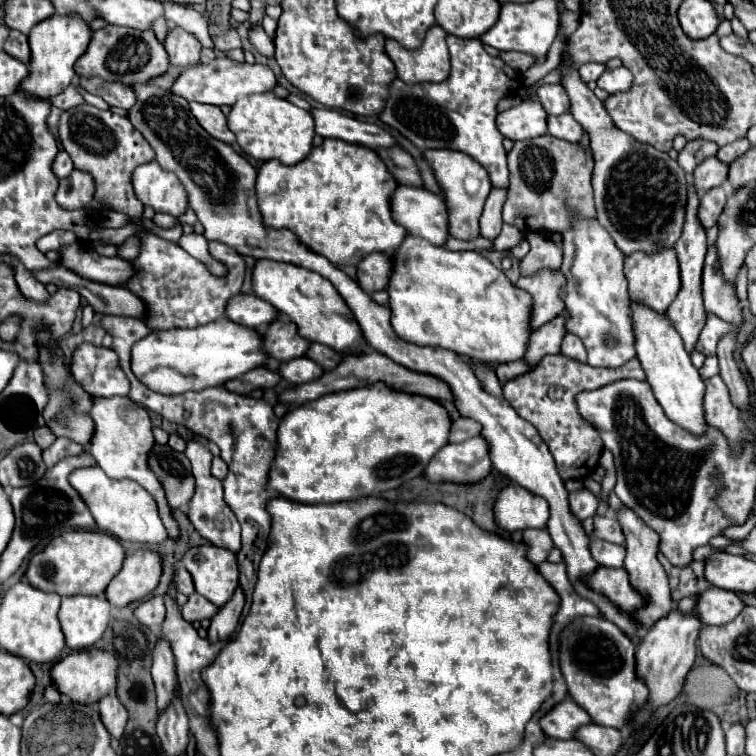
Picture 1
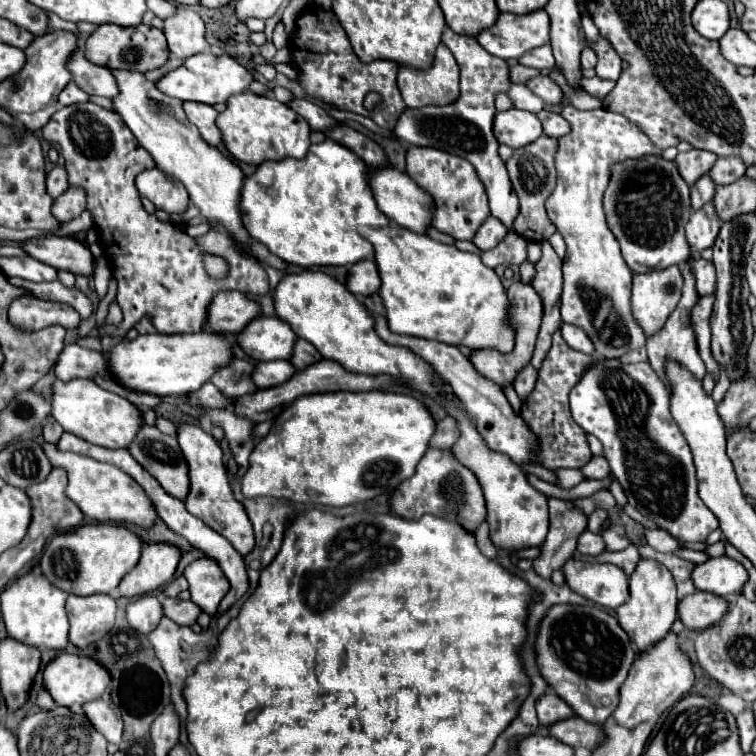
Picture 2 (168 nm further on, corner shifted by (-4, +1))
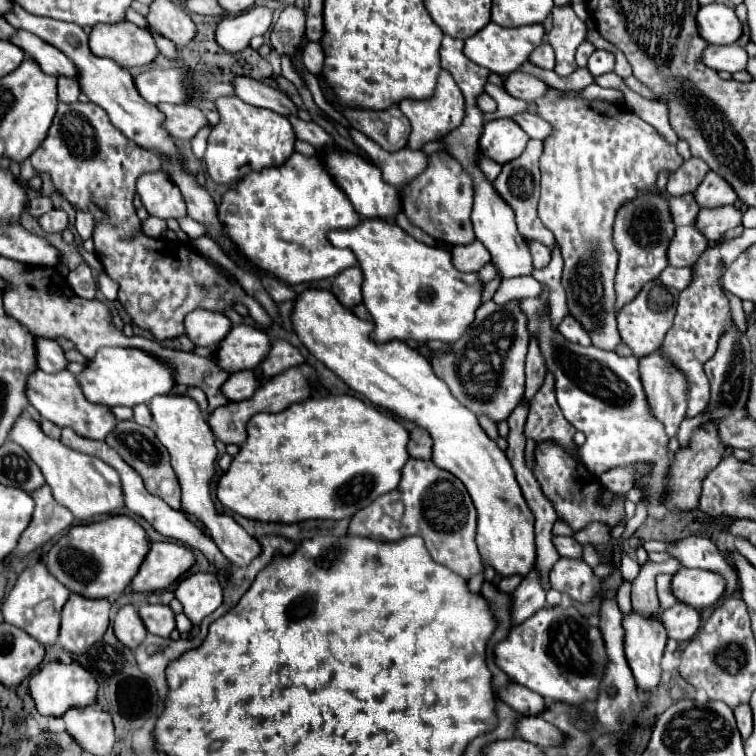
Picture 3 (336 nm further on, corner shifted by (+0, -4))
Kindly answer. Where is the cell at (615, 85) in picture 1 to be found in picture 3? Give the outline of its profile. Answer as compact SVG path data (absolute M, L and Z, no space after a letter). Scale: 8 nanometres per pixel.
M595 50L587 64L587 70L593 74L593 78L613 72L613 68L615 68L615 56L609 50Z

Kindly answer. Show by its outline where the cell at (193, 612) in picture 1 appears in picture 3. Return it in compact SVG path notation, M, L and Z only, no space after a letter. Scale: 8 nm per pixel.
M141 604L139 616L143 624L147 626L147 632L157 636L169 636L175 630L175 612L169 606L153 606L153 604Z

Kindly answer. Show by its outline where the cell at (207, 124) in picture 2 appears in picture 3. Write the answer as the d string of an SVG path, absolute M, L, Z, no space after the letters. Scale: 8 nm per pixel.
M161 104L161 112L165 112L165 128L175 136L175 140L191 140L201 128L211 128L203 110L193 104Z

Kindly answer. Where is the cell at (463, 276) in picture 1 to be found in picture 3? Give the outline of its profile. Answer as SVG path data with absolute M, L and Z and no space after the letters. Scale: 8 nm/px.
M361 220L357 228L331 232L329 240L337 248L351 248L359 260L359 266L365 276L363 304L373 316L375 340L379 342L391 342L391 340L457 342L475 320L475 312L481 306L483 282L477 272L467 272L467 274L459 272L453 264L453 256L449 250L417 242L397 224L383 224L383 220Z

